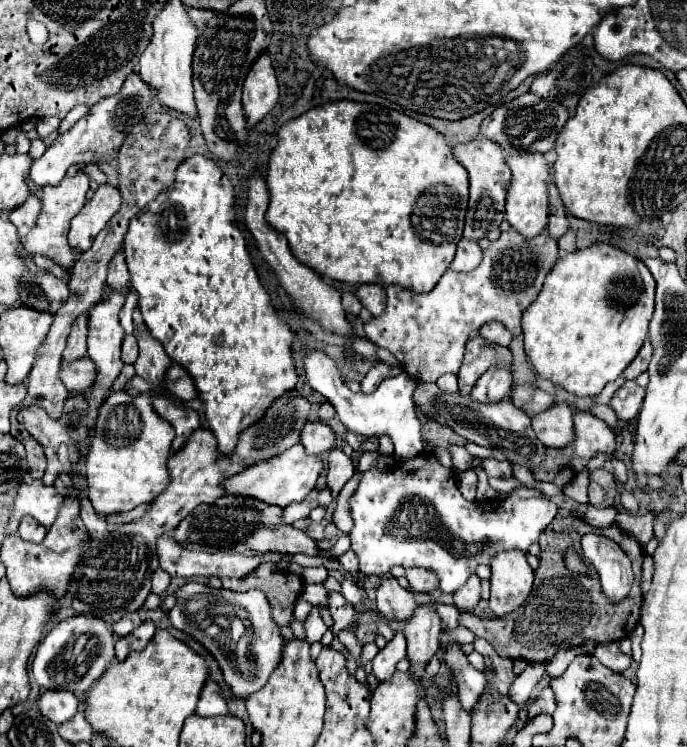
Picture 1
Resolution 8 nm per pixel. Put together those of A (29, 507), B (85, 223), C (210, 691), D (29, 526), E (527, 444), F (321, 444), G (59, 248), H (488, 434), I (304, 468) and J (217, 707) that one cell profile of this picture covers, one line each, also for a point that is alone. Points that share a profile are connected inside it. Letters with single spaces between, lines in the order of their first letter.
A
B
C J
D
E H
F
G
I

